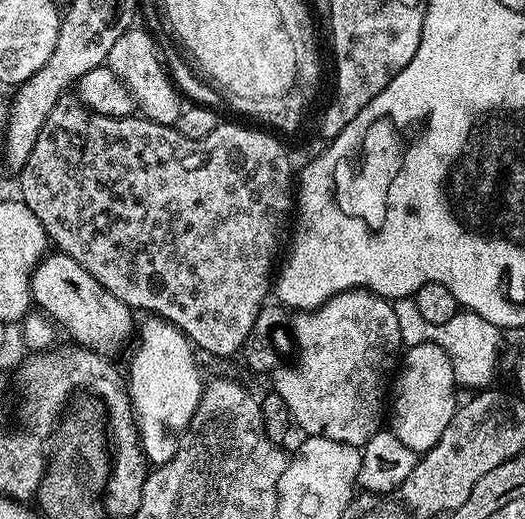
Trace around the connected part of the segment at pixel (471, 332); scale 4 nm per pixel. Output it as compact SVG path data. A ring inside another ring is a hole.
M412 298L396 300L393 312L395 321L399 323L402 344L414 347L420 343L438 343L451 361L458 386L483 389L492 384L490 382L497 362L501 359L502 328L491 325L491 321L483 321L483 317L464 309L458 310L457 315L447 321L447 325L427 325L427 321L419 317L419 309L415 309Z

